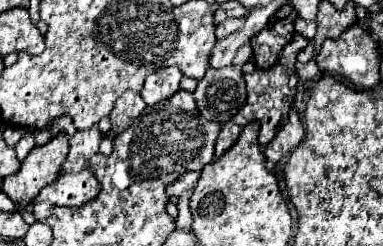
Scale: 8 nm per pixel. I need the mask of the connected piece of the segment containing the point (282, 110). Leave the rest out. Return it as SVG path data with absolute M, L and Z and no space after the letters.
M296 35L292 39L292 43L284 49L280 61L270 67L270 69L258 69L254 63L246 63L242 73L244 73L244 81L246 81L246 89L248 89L248 99L246 99L246 105L242 107L242 111L238 111L236 115L236 123L240 125L246 125L246 123L252 123L252 121L258 121L260 127L262 127L262 133L264 133L264 145L272 141L274 133L278 131L278 127L282 125L292 101L294 101L294 91L290 89L288 81L290 77L296 73L294 71L294 63L296 63L296 57L298 53L308 45L308 39L302 37L302 35Z

